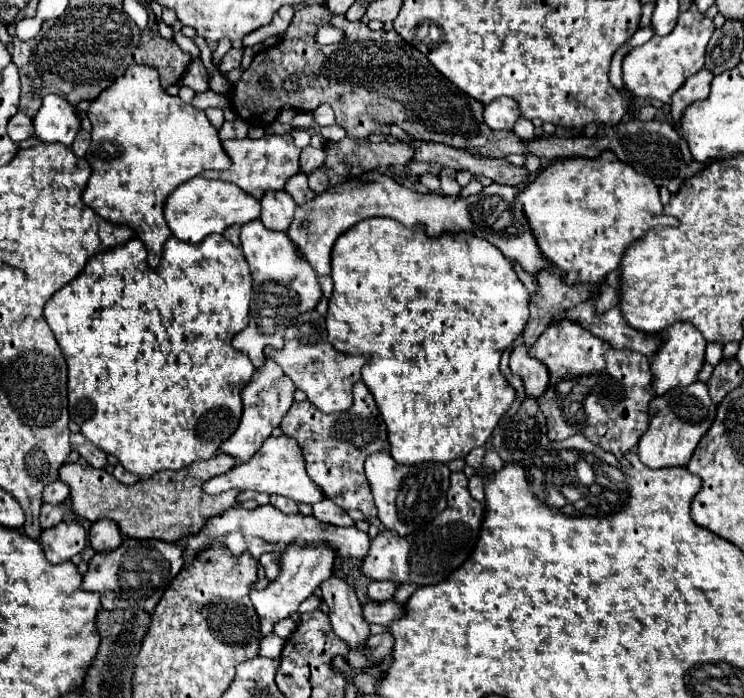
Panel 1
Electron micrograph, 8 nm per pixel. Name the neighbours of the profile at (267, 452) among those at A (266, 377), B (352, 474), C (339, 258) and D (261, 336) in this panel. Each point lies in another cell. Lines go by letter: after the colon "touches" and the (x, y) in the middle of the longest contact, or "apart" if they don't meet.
A: touches (255, 451)
B: touches (304, 463)
C: apart
D: apart

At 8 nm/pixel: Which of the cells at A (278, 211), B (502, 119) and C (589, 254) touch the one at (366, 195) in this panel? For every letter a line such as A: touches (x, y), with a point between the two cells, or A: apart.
A: touches (292, 218)
B: apart
C: touches (532, 230)

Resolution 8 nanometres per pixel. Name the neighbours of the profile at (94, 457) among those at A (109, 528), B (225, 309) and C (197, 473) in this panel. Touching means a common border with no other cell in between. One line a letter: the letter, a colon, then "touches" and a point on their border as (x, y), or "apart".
A: apart
B: touches (93, 443)
C: touches (90, 464)

